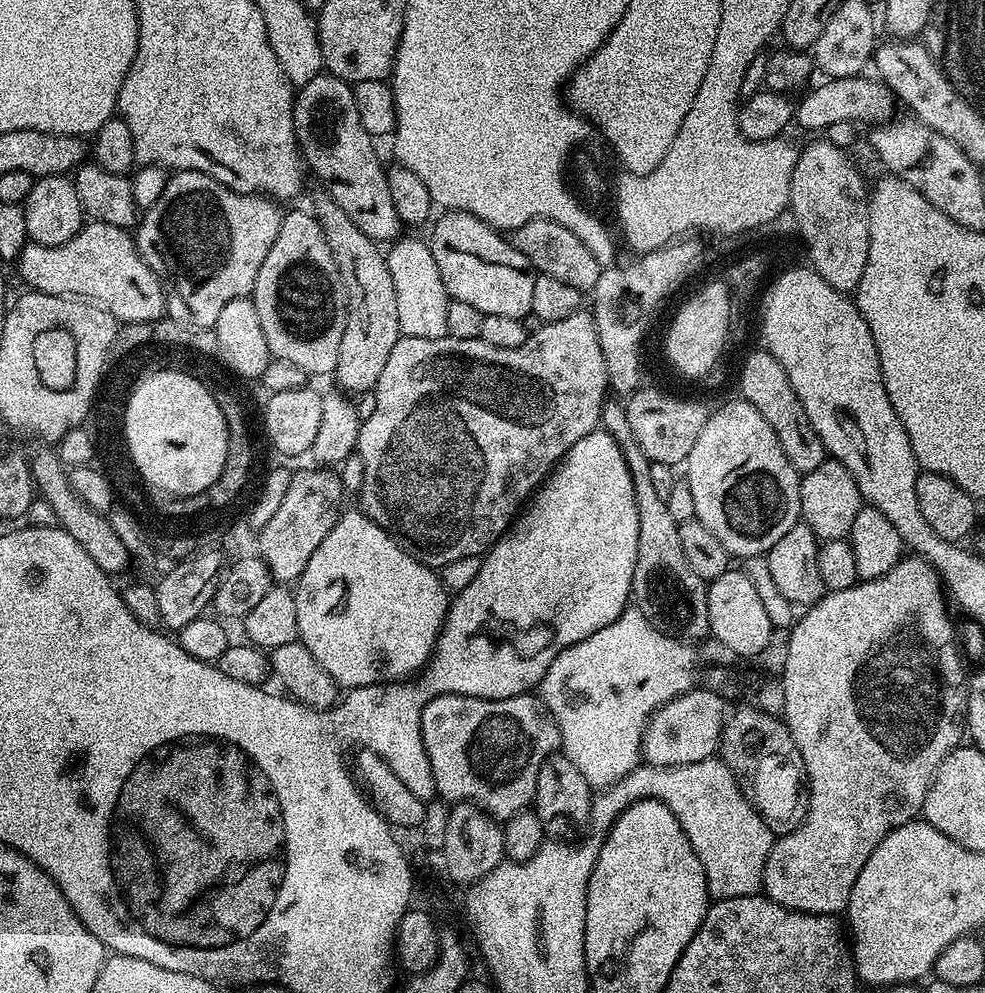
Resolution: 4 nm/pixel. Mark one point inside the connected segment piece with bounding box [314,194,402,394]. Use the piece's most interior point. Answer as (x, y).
(372, 330)

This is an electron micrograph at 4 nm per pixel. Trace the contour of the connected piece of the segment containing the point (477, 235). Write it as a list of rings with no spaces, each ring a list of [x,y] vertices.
[[[444,210],[435,217],[430,243],[438,274],[446,286],[449,297],[466,302],[484,314],[507,314],[522,320],[532,310],[534,282],[537,273],[532,263],[512,244],[507,235],[501,234],[486,221],[469,212]]]

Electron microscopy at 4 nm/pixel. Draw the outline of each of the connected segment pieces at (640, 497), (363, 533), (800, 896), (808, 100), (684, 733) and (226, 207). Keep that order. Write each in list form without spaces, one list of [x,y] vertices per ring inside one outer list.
[[[605,399],[600,415],[603,431],[618,442],[634,482],[636,505],[638,506],[638,554],[634,562],[632,595],[635,607],[657,628],[661,628],[677,638],[687,638],[697,642],[709,635],[708,626],[708,584],[686,562],[686,553],[682,551],[682,541],[678,538],[679,524],[670,514],[670,506],[665,496],[658,494],[654,482],[650,479],[652,461],[638,446],[638,438],[630,430],[628,409],[619,399]]]
[[[363,510],[355,511],[345,511],[341,515],[334,530],[330,530],[330,534],[326,534],[326,538],[322,538],[322,546],[318,546],[318,550],[314,550],[314,554],[310,554],[310,562],[306,562],[306,570],[302,570],[300,579],[294,584],[294,595],[298,606],[298,630],[300,631],[298,640],[309,648],[310,653],[314,654],[314,658],[344,690],[361,688],[367,684],[400,682],[419,673],[432,658],[432,652],[436,648],[436,640],[440,636],[440,629],[444,626],[444,619],[448,617],[450,603],[449,589],[444,587],[444,582],[440,579],[440,573],[437,569],[430,568],[416,559],[396,537],[391,536],[386,529],[373,522]]]
[[[915,554],[905,555],[889,572],[873,580],[860,580],[853,588],[828,592],[817,604],[811,605],[808,612],[792,628],[788,636],[788,648],[784,652],[784,712],[782,719],[788,725],[790,734],[798,746],[803,758],[803,775],[806,777],[808,817],[804,824],[797,823],[792,831],[783,833],[774,846],[769,847],[766,866],[764,867],[763,887],[768,899],[778,902],[796,912],[813,912],[830,916],[840,914],[850,902],[850,890],[866,866],[866,858],[874,854],[878,842],[886,838],[898,826],[911,824],[921,815],[928,787],[932,784],[938,766],[961,743],[960,735],[966,732],[966,713],[968,710],[968,685],[966,683],[965,661],[962,648],[958,643],[958,632],[952,629],[952,620],[948,617],[946,589],[939,573],[930,561]]]
[[[861,74],[840,79],[829,78],[821,81],[822,84],[814,87],[810,92],[805,91],[804,98],[794,110],[795,123],[806,130],[818,130],[818,132],[836,124],[836,122],[853,122],[855,124],[868,123],[875,126],[887,123],[894,115],[896,97],[882,80]]]
[[[697,686],[666,702],[648,720],[644,727],[644,740],[640,743],[643,759],[654,766],[686,766],[694,762],[713,759],[724,734],[725,697],[707,686]]]
[[[177,171],[167,181],[161,197],[139,217],[134,236],[145,260],[155,261],[172,275],[180,298],[192,316],[191,323],[199,329],[212,330],[218,314],[222,314],[228,303],[251,297],[258,270],[262,270],[262,262],[266,262],[266,254],[270,254],[270,246],[278,238],[281,215],[281,205],[275,199],[263,194],[235,192],[205,172]]]

